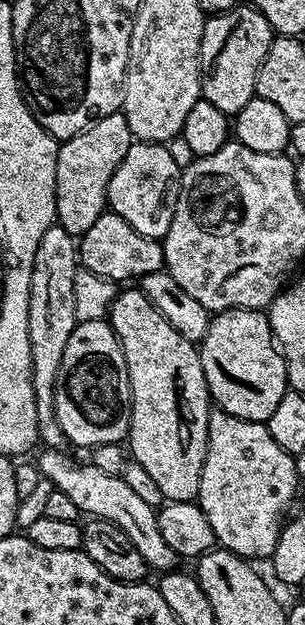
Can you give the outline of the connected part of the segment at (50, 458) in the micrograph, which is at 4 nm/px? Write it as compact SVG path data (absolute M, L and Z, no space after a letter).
M45 448L42 451L35 458L35 465L40 477L51 480L53 489L66 493L84 515L105 519L123 529L152 571L162 574L176 569L179 559L160 535L156 509L140 499L122 475L105 473L92 462L80 466L57 448Z

